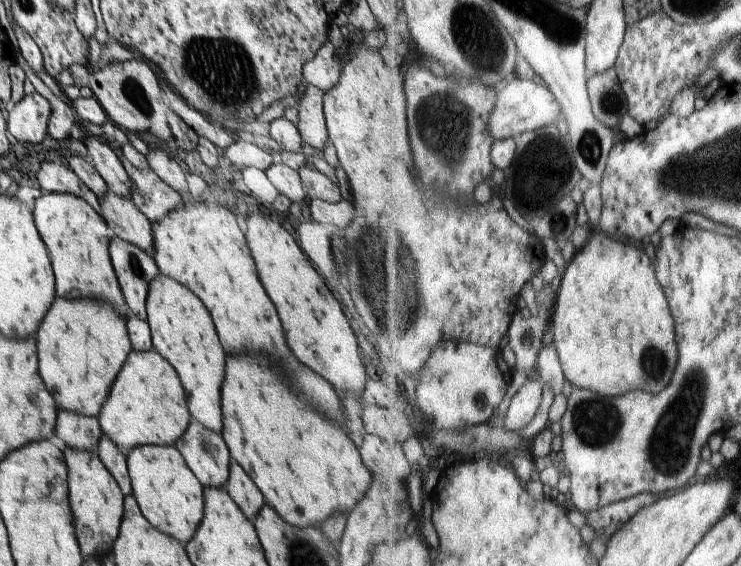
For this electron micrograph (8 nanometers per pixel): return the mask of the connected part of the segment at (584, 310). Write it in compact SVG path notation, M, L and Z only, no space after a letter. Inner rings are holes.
M606 232L594 235L576 258L567 263L558 294L553 317L554 342L573 388L595 390L615 397L628 394L634 388L662 392L672 384L680 362L676 330L678 322L672 312L666 288L658 278L655 258L650 258L648 252L614 240Z

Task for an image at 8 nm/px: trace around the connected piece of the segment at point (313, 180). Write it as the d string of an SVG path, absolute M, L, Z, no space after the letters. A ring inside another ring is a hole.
M305 165L298 170L301 183L305 192L312 200L322 200L322 202L335 203L342 200L340 188L336 182L332 182L328 176L322 172Z

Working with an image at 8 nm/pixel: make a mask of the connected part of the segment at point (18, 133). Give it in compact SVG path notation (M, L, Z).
M40 93L25 95L5 111L8 132L19 144L40 144L49 134L51 114L50 102Z

